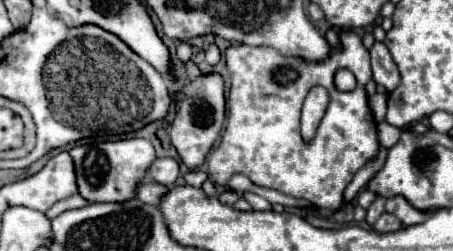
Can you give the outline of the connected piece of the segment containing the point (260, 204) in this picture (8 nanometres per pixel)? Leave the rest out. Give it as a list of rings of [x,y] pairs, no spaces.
[[[244,193],[242,195],[250,205],[252,205],[252,209],[256,209],[256,211],[270,211],[272,209],[272,205],[264,199],[264,197],[260,197],[260,195],[254,195],[254,193]]]

